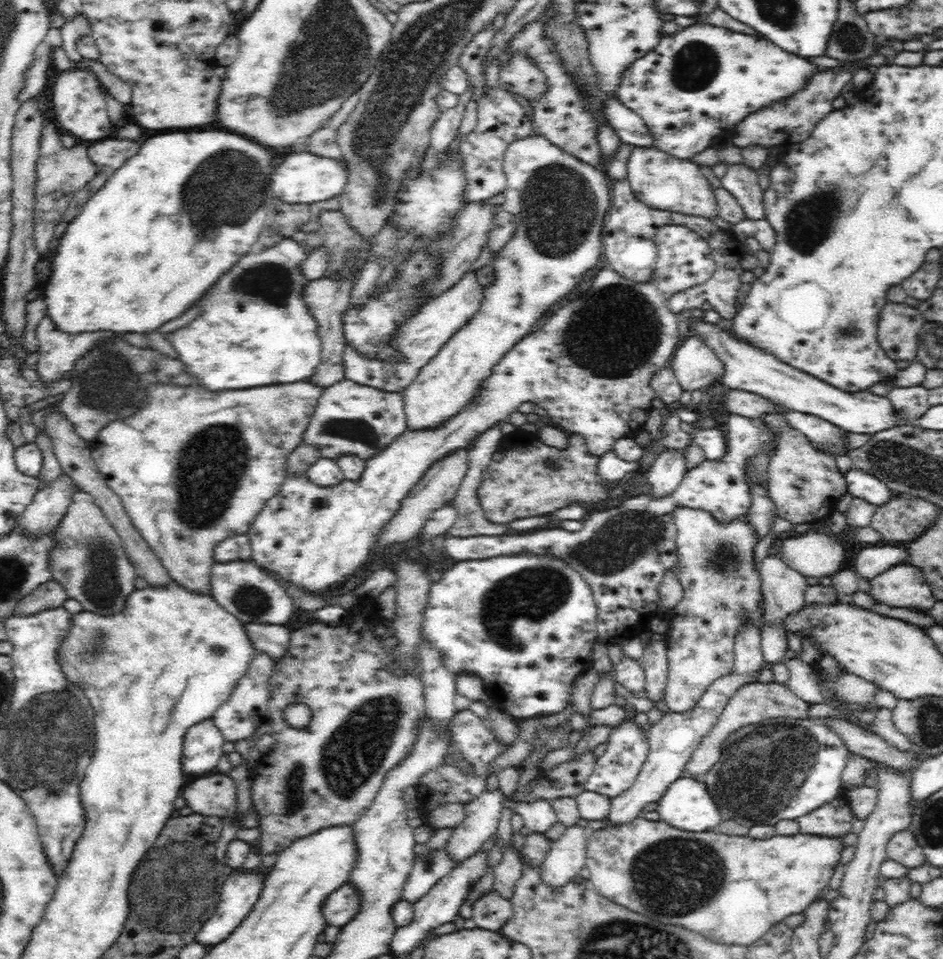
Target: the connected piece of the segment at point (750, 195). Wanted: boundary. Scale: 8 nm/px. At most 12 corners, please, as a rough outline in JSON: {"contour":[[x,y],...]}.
{"contour":[[728,166],[724,187],[742,206],[744,218],[765,219],[758,172]]}

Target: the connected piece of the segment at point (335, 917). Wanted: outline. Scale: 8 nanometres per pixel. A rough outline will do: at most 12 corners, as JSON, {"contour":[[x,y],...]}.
{"contour":[[348,882],[321,904],[327,926],[344,926],[360,910]]}

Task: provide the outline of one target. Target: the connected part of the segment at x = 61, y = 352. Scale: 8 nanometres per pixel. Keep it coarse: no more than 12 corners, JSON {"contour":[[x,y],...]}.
{"contour":[[47,315],[35,330],[36,373],[43,382],[65,377],[109,331],[68,334]]}

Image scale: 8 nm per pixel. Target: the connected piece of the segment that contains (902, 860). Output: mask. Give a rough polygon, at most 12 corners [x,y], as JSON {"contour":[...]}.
{"contour":[[906,829],[888,841],[887,859],[908,868],[926,864],[922,847]]}

